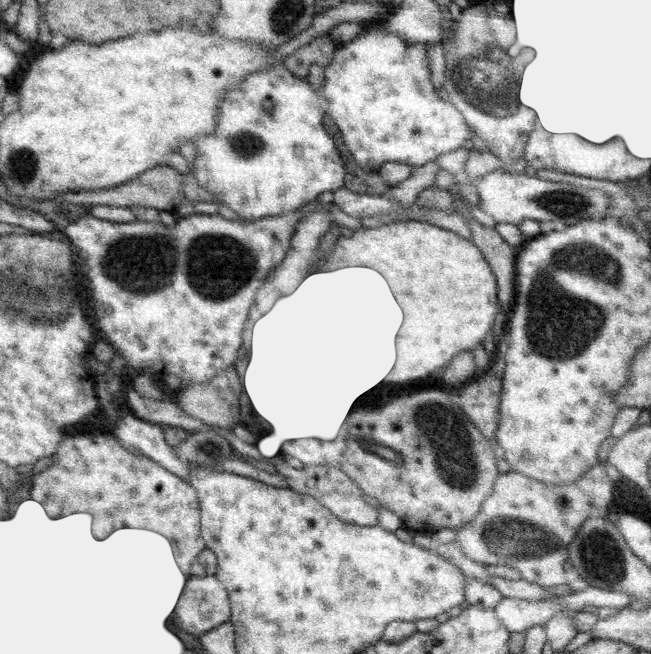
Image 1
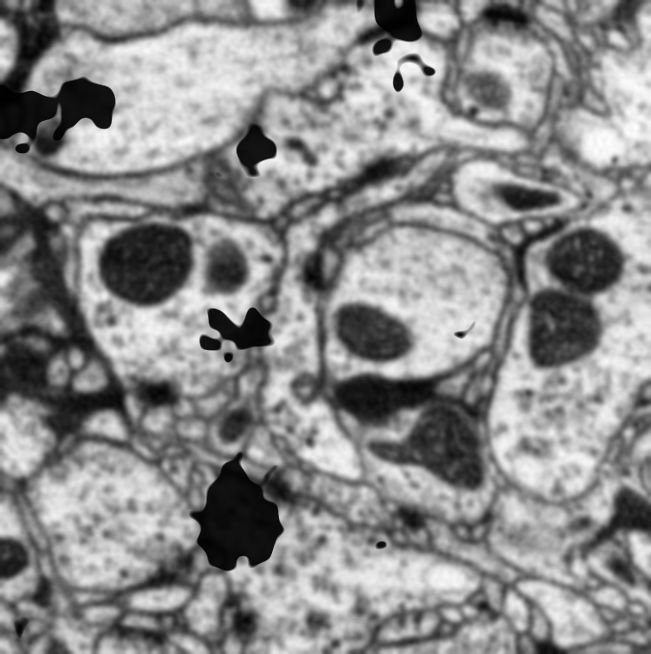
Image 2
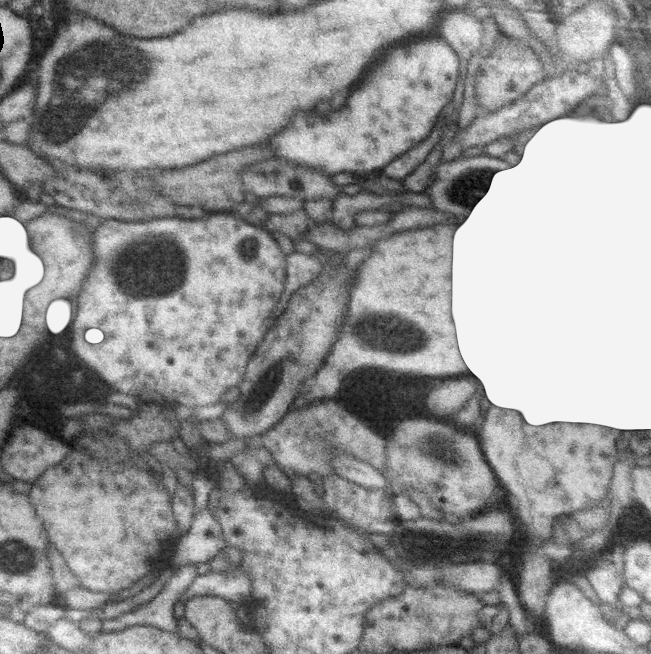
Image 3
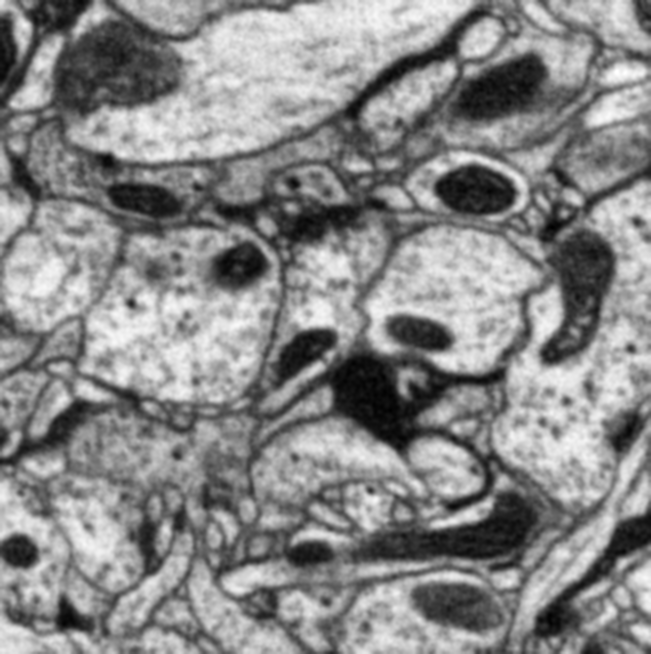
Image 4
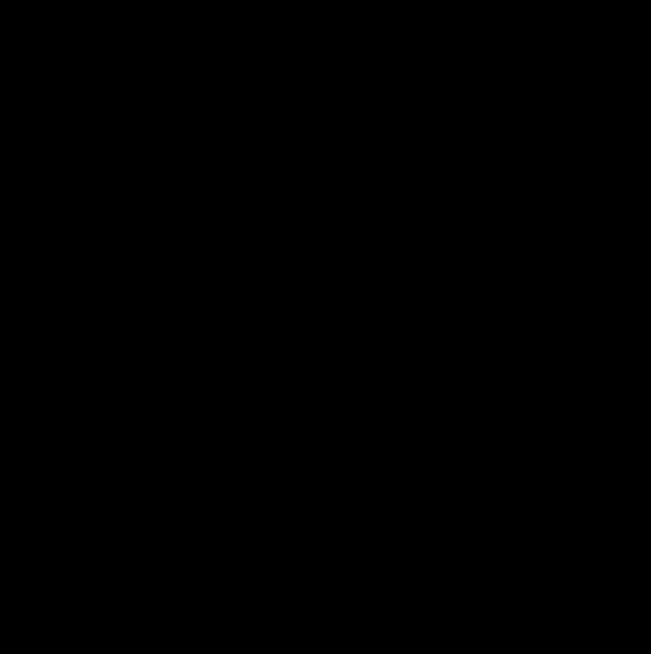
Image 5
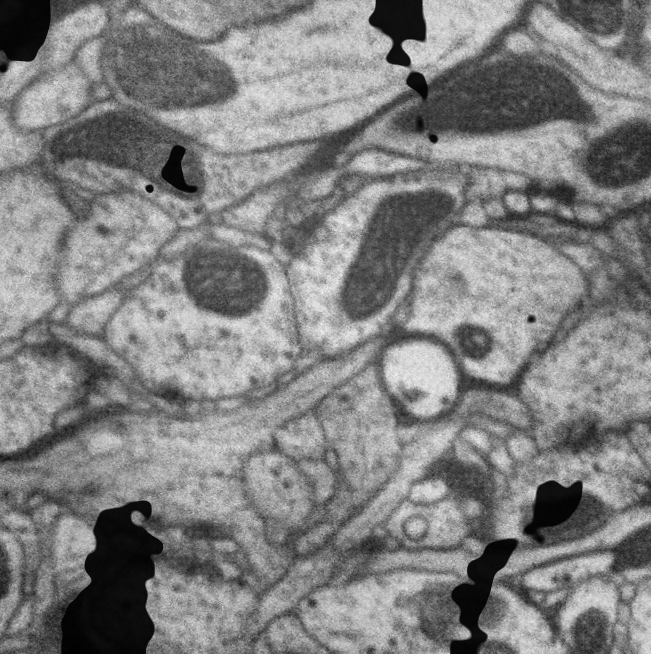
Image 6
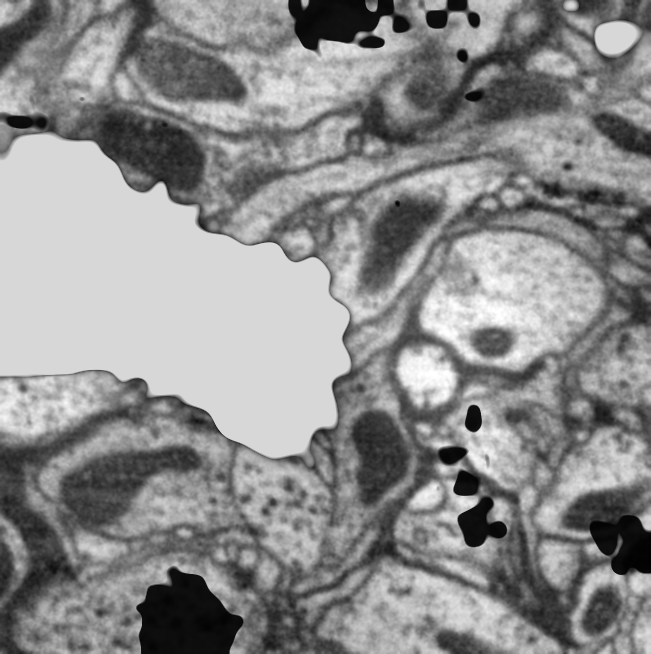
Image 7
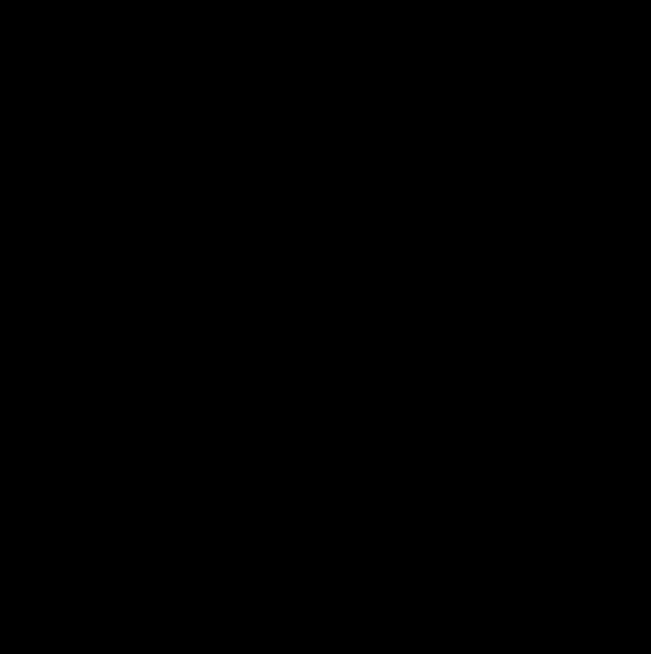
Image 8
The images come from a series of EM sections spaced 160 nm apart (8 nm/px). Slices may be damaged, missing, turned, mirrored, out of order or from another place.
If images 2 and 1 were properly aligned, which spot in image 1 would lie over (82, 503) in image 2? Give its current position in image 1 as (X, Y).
(82, 503)

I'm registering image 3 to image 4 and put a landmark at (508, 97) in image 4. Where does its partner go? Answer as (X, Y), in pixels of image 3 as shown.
(508, 97)

